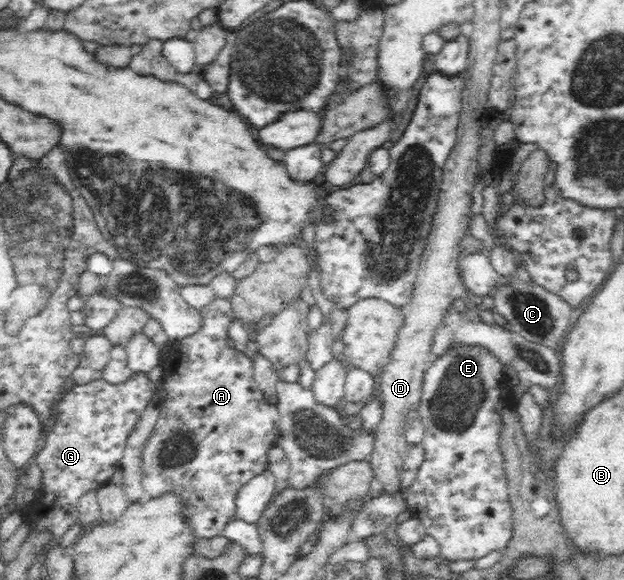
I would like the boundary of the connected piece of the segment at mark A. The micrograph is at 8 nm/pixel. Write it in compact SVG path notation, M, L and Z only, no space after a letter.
M216 297L213 301L209 302L207 306L199 309L200 312L200 328L193 335L188 335L181 338L176 342L170 343L165 349L165 354L161 359L160 364L164 367L165 376L163 377L163 397L159 403L159 416L156 425L150 434L150 439L145 443L142 448L142 487L149 496L155 497L165 494L167 491L178 491L186 502L189 502L189 521L193 523L194 534L198 539L209 540L223 535L224 528L232 520L238 519L236 497L243 485L246 485L250 480L253 480L259 474L267 471L267 454L268 450L275 446L280 435L280 414L278 408L271 405L265 399L263 393L259 390L255 378L253 377L253 364L249 355L239 355L229 346L227 346L227 338L229 334L229 324L235 317L235 308L232 306L231 301L227 298Z

